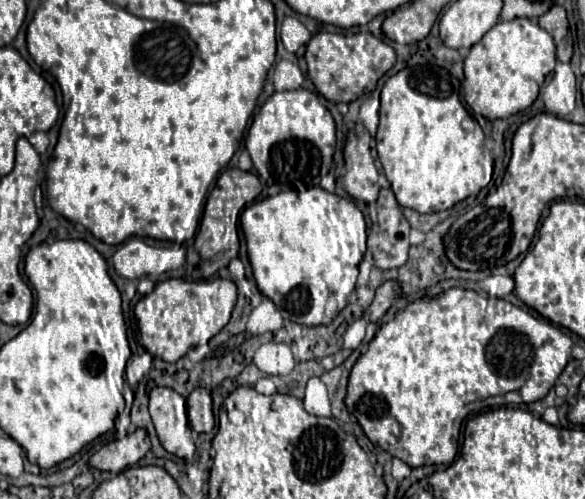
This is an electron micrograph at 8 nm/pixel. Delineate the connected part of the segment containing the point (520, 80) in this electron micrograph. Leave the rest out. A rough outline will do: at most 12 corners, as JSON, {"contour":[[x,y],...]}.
{"contour":[[498,22],[464,60],[484,118],[528,108],[554,70],[552,36]]}

